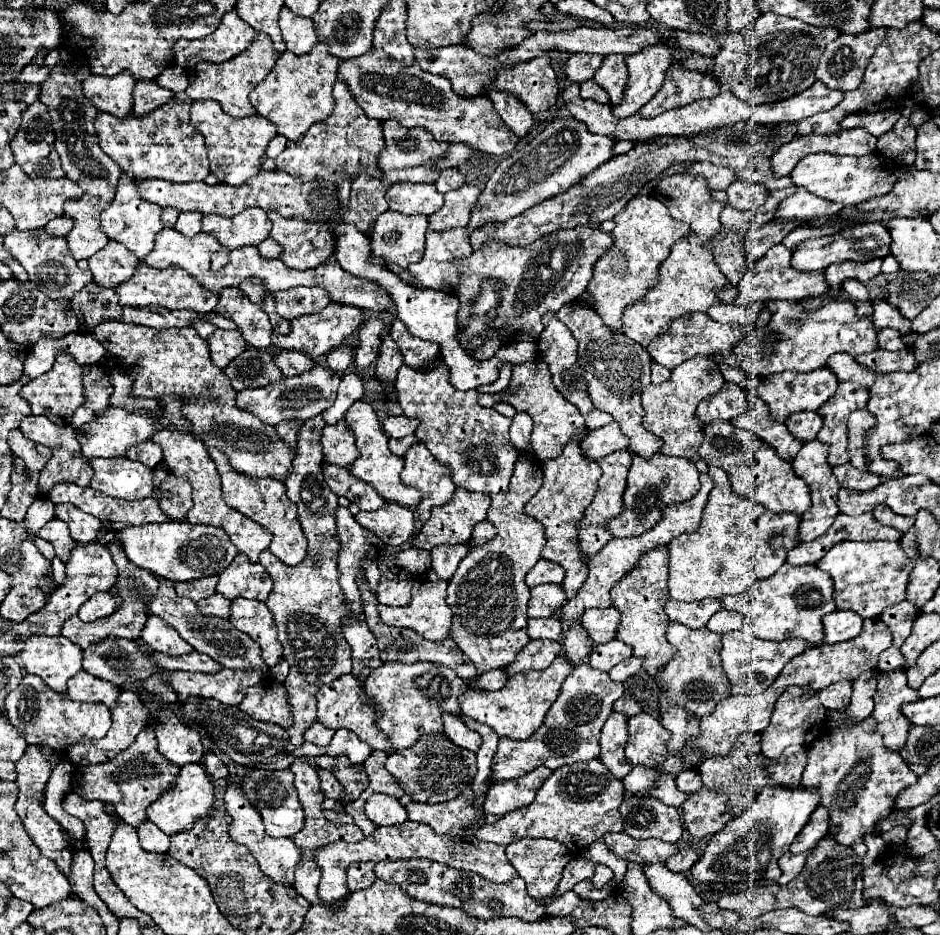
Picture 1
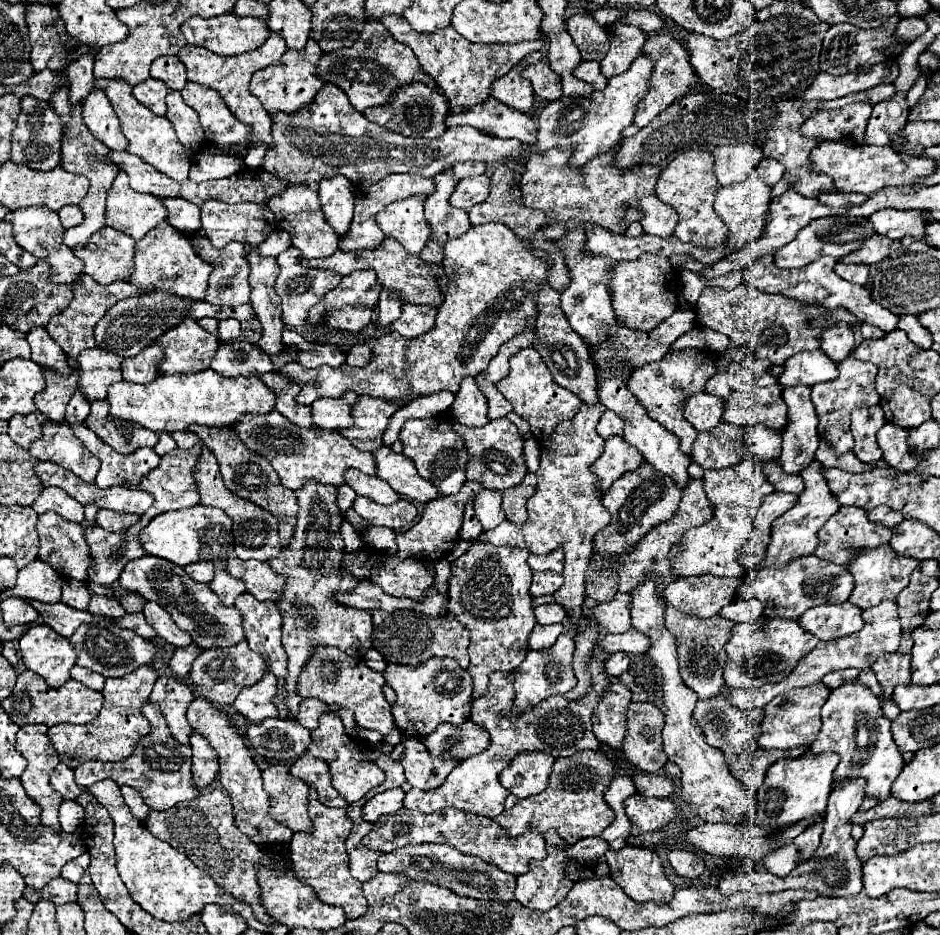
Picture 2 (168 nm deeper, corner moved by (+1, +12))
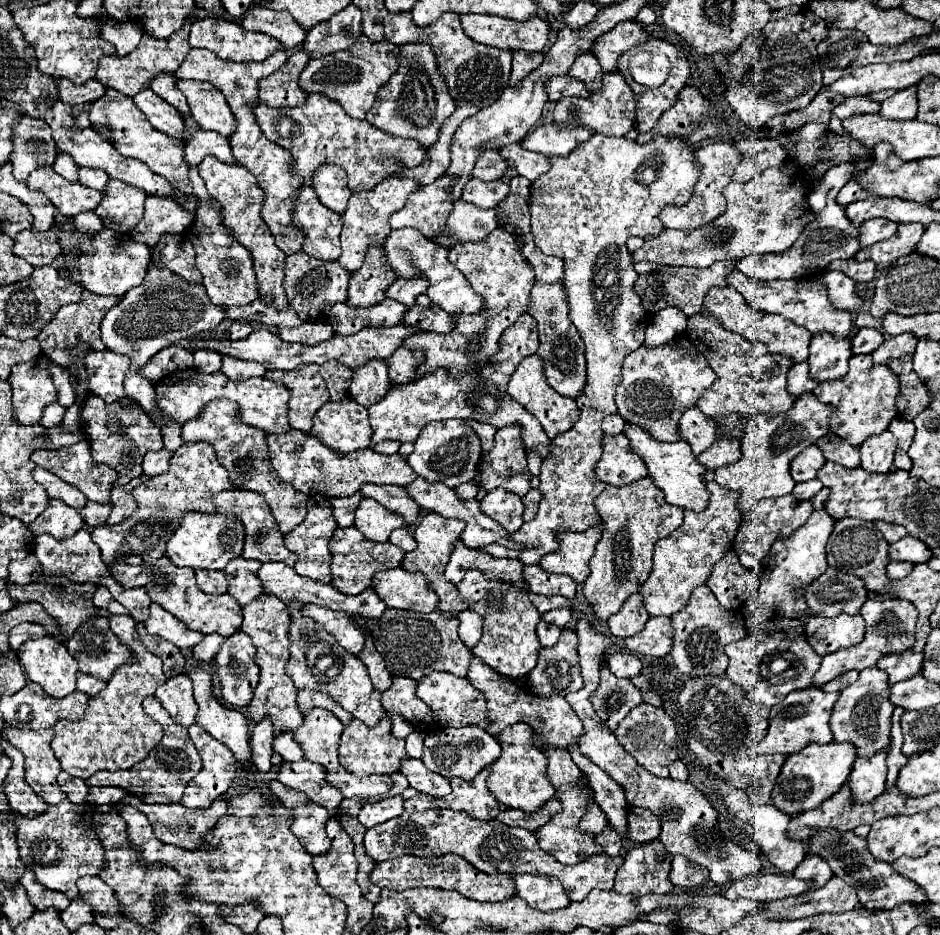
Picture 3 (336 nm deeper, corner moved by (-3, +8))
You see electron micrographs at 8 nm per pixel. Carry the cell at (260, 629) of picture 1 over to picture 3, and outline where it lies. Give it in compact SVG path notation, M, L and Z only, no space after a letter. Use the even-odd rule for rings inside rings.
M260 595L244 607L242 631L252 639L256 647L256 663L260 667L260 683L254 689L254 697L252 703L248 705L248 713L252 721L258 721L260 717L268 715L272 719L274 733L280 733L284 729L298 729L300 723L304 723L304 715L296 705L296 687L284 671L290 657L288 627L290 627L290 613L284 607L284 603L280 603L280 599L272 599L272 595Z

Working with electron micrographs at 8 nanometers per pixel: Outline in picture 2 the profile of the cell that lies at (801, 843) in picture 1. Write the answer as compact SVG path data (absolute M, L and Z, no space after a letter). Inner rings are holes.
M816 823L812 827L808 827L802 835L798 835L794 839L794 845L798 849L798 859L800 863L806 863L812 859L814 851L818 849L820 845L820 835L822 835L822 823Z

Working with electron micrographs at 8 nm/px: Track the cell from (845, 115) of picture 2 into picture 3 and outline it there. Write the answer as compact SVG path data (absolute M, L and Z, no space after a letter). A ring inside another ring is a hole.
M848 97L842 105L832 109L832 117L838 117L840 121L844 121L850 115L862 115L862 113L876 115L878 111L880 111L880 103L874 103L868 97Z

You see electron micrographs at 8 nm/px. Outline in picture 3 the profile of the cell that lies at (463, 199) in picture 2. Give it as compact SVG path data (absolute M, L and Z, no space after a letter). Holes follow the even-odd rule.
M470 179L468 185L462 189L462 201L472 203L482 209L492 209L496 203L500 203L508 195L508 183L506 181L480 181Z

